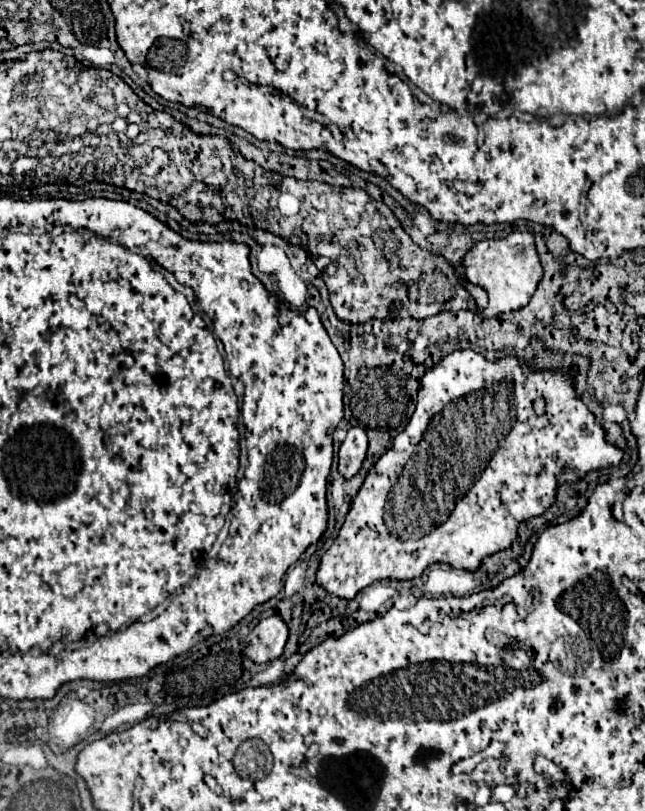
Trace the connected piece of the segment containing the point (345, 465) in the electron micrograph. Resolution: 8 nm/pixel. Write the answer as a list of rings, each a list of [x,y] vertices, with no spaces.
[[[351,427],[339,449],[339,471],[343,477],[351,479],[359,469],[367,453],[367,433],[365,427]]]

